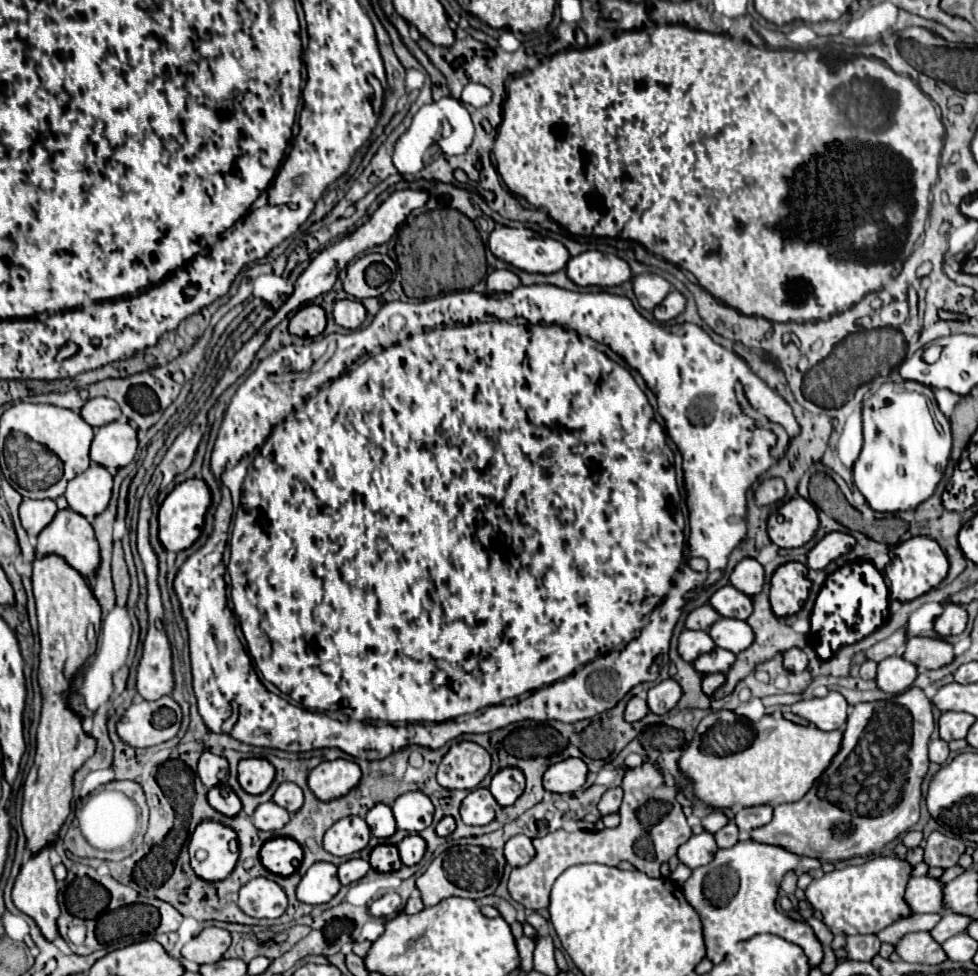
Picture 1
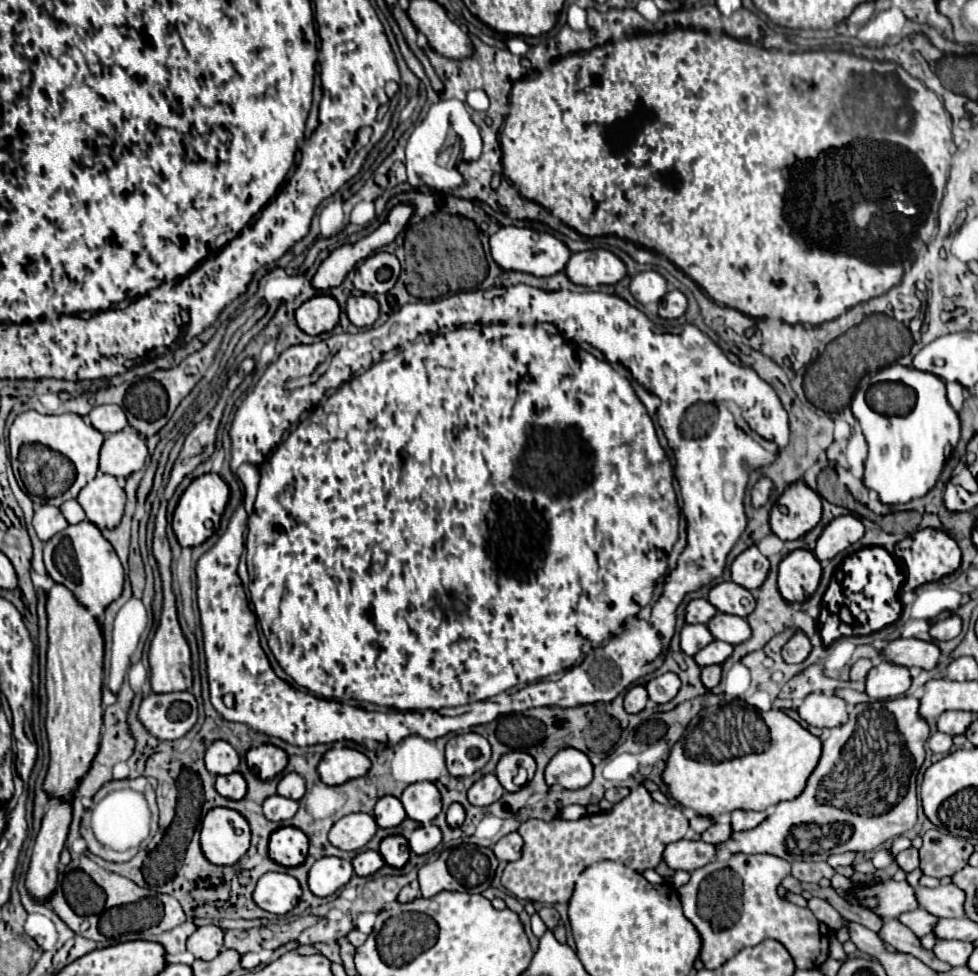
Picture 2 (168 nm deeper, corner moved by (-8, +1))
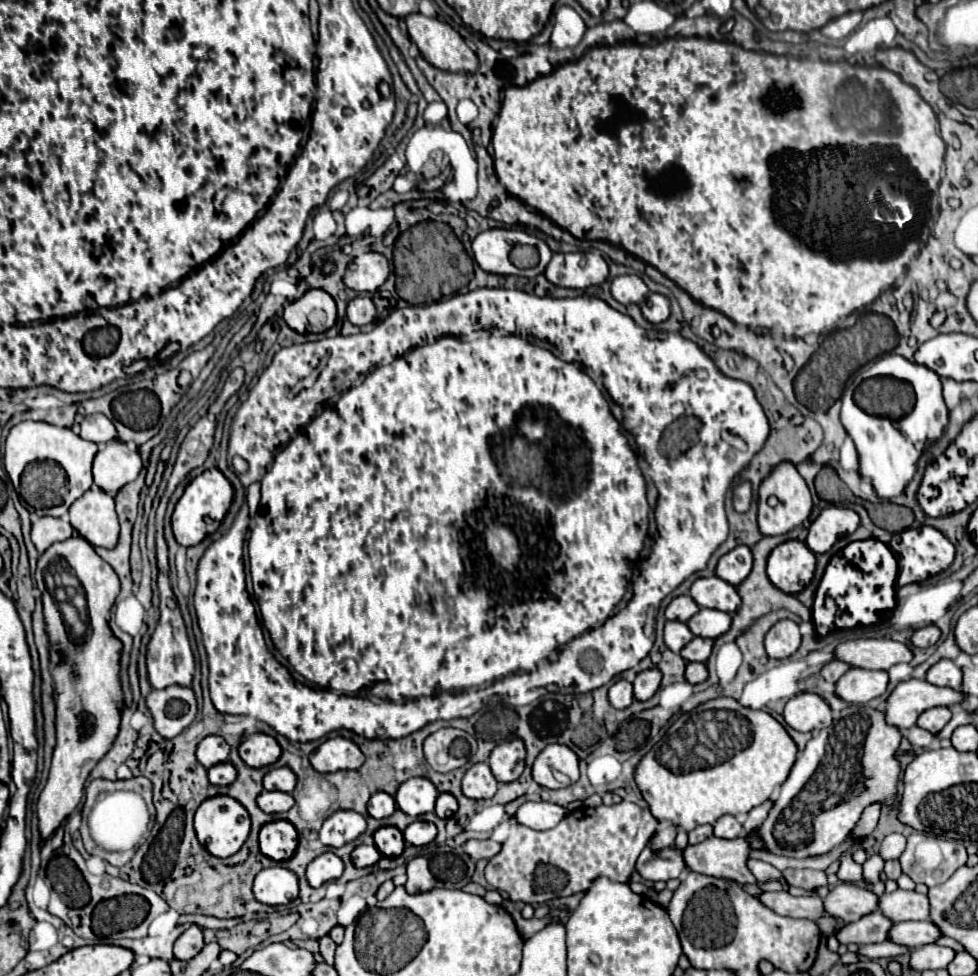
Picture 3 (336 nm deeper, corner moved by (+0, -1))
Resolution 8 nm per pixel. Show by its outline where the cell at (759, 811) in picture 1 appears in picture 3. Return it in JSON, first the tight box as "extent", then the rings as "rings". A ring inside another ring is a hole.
{"extent":[714,815,742,839],"rings":[[[724,815],[714,823],[714,835],[722,837],[722,839],[734,839],[742,833],[742,823],[740,819],[732,817],[732,815]]]}

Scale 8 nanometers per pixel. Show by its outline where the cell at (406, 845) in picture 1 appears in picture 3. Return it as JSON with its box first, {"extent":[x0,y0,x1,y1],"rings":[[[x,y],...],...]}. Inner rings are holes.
{"extent":[404,821,436,847],"rings":[[[414,821],[404,831],[406,843],[416,845],[416,847],[428,845],[430,841],[434,841],[434,837],[436,837],[436,825],[434,823],[426,823],[426,821]]]}

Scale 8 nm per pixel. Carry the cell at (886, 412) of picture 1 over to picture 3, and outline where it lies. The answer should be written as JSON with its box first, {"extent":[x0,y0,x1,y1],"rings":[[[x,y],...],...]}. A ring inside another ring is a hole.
{"extent":[840,353,948,499],"rings":[[[888,353],[852,377],[842,393],[840,419],[856,445],[860,457],[860,475],[872,481],[872,487],[880,499],[892,499],[906,491],[908,483],[918,471],[920,455],[944,435],[948,427],[948,409],[942,399],[940,377],[934,371],[896,353]],[[870,377],[884,377],[884,385],[898,381],[910,385],[910,405],[894,405],[894,413],[898,413],[898,417],[888,415],[892,411],[890,405],[884,407],[884,415],[868,415],[862,407],[856,405],[854,389]]]}

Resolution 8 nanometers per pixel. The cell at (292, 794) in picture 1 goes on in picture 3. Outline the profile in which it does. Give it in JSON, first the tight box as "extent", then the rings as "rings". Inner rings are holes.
{"extent":[264,767,296,793],"rings":[[[288,767],[272,769],[264,777],[264,789],[266,791],[282,791],[282,793],[292,793],[296,785],[296,775]]]}

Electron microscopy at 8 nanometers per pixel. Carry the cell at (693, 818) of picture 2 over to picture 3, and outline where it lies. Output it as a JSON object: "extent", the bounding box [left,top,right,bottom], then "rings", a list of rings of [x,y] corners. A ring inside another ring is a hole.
{"extent":[652,821,678,849],"rings":[[[662,821],[658,825],[658,837],[654,837],[652,841],[652,849],[662,849],[666,845],[672,845],[676,839],[676,833],[678,833],[678,827],[672,821]]]}

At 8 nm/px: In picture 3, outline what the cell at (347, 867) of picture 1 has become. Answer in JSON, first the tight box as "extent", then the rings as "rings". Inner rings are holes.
{"extent":[352,845,382,869],"rings":[[[358,845],[354,851],[352,851],[352,863],[354,867],[362,869],[362,867],[372,867],[380,861],[382,853],[378,853],[378,849],[374,845]]]}

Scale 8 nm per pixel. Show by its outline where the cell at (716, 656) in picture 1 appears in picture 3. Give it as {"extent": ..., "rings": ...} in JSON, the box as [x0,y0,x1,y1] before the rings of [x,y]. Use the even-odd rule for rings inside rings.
{"extent":[682,637,714,663],"rings":[[[694,637],[682,651],[682,659],[684,661],[696,661],[696,663],[706,663],[710,653],[714,647],[714,639],[702,639],[702,637]]]}

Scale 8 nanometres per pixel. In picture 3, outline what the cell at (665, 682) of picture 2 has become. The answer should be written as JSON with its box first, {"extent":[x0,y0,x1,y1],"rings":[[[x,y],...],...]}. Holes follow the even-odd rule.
{"extent":[634,669,662,701],"rings":[[[648,669],[638,673],[634,679],[634,697],[638,701],[648,701],[660,689],[660,681],[662,673],[658,673],[658,669]]]}

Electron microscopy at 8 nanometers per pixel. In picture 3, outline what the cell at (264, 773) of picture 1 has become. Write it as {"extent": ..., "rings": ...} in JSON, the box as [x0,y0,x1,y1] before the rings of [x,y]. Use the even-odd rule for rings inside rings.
{"extent":[240,733,280,769],"rings":[[[254,733],[248,735],[242,743],[240,743],[240,757],[242,761],[252,767],[252,769],[260,769],[266,765],[272,765],[278,761],[280,757],[280,745],[276,743],[274,737],[264,735],[264,733]]]}

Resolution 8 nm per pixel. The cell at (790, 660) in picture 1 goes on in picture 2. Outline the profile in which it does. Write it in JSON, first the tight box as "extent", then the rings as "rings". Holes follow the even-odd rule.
{"extent":[782,631,812,663],"rings":[[[798,631],[782,647],[782,659],[786,663],[802,663],[810,655],[810,651],[812,651],[812,645],[808,637],[802,631]]]}

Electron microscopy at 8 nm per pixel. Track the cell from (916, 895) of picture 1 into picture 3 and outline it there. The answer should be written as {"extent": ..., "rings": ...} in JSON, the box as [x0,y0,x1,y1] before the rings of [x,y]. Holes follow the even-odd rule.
{"extent":[824,883,880,923],"rings":[[[838,883],[824,899],[826,911],[844,923],[854,923],[864,915],[878,911],[880,895],[854,883]]]}

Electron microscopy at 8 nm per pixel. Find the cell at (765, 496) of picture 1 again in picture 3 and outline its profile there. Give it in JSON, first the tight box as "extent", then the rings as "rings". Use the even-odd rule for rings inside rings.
{"extent":[734,481,752,513],"rings":[[[742,481],[734,489],[734,509],[738,513],[746,513],[750,509],[750,503],[752,503],[752,485],[750,481]]]}

